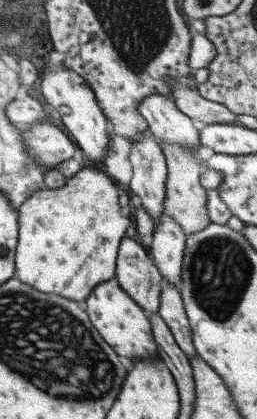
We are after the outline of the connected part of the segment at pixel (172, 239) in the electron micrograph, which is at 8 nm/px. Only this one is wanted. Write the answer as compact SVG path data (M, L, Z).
M161 213L159 223L153 227L151 243L146 248L163 281L169 285L179 287L185 239L183 229L171 217Z

